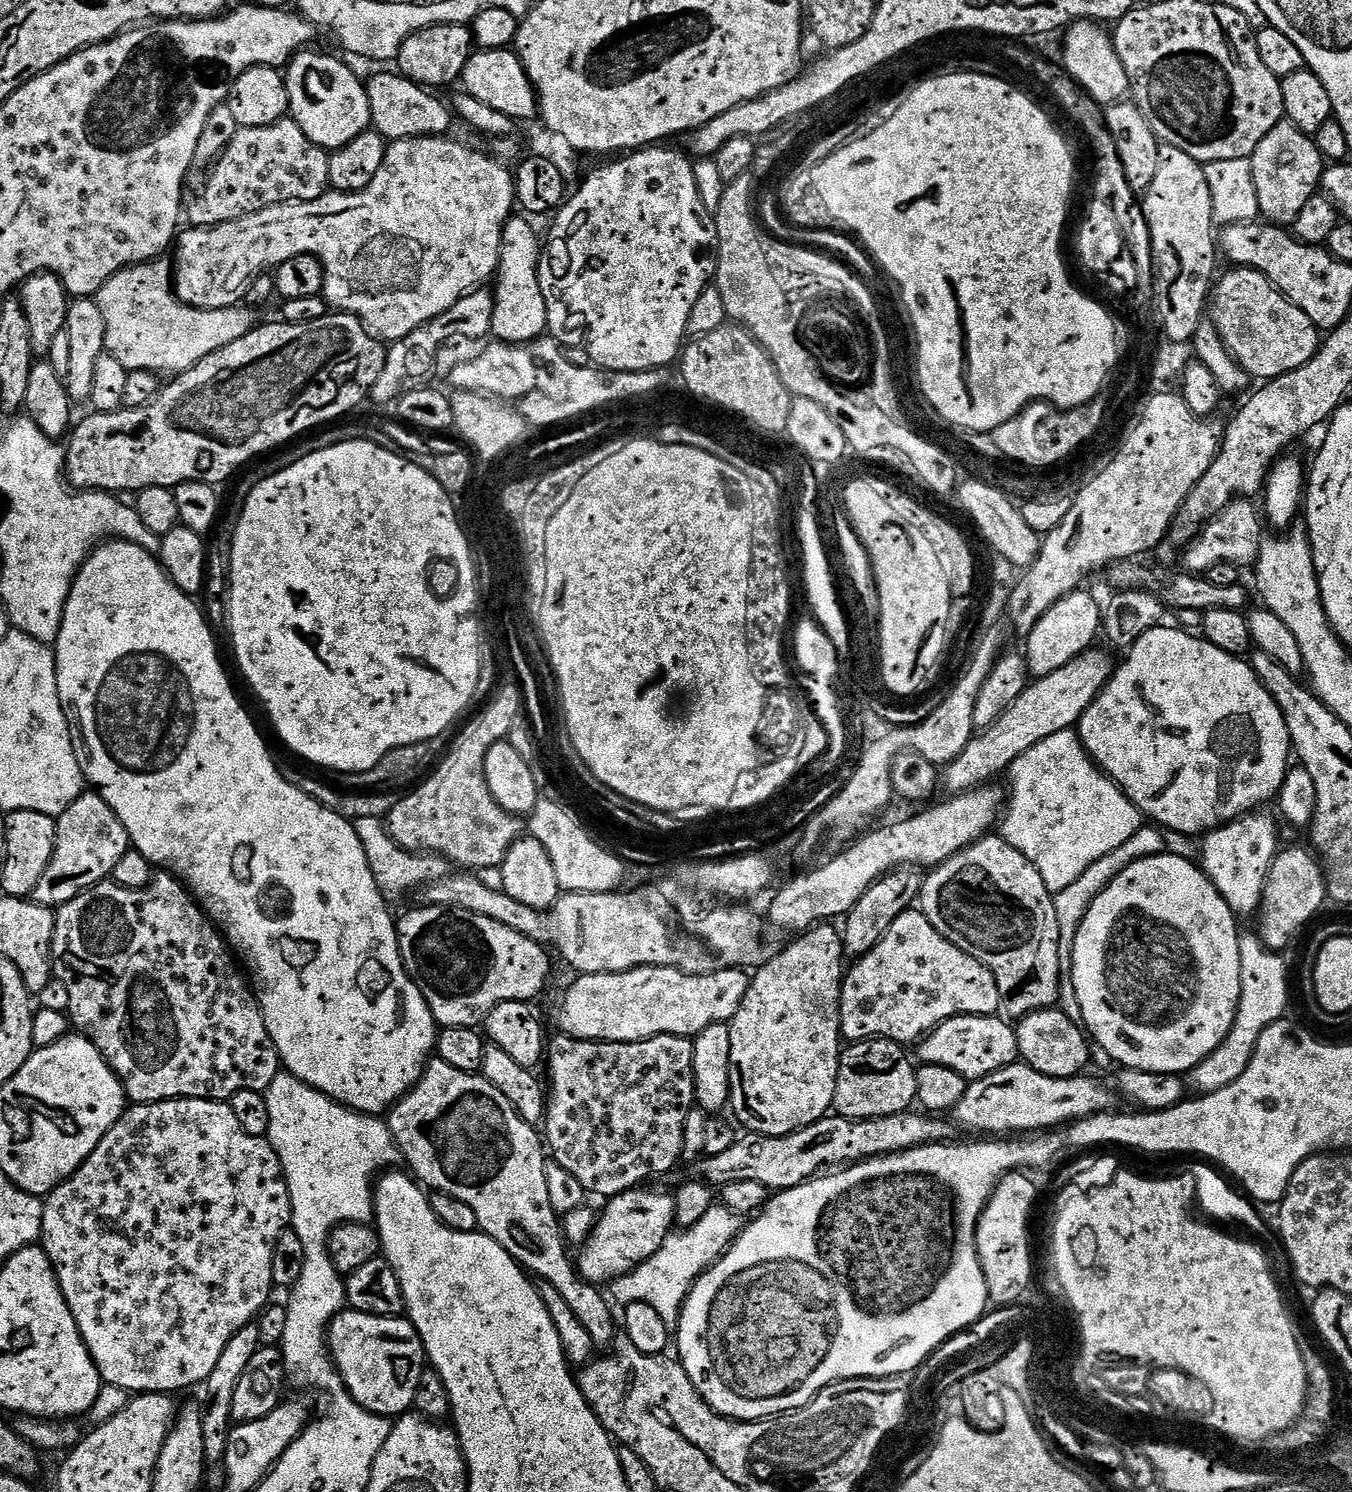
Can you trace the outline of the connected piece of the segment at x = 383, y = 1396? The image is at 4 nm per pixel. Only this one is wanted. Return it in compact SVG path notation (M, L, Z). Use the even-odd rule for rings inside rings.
M351 1310L339 1312L328 1326L326 1347L346 1391L367 1412L399 1418L412 1408L418 1382L426 1367L426 1357L418 1330L414 1330L407 1318Z

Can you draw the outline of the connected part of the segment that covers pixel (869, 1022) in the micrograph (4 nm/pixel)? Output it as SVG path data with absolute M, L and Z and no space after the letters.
M919 910L904 912L886 934L864 956L847 969L840 985L840 1034L845 1041L895 1040L901 1046L915 1045L925 1034L955 1016L994 1016L1001 1011L998 982L978 958L958 950L954 942L942 938Z

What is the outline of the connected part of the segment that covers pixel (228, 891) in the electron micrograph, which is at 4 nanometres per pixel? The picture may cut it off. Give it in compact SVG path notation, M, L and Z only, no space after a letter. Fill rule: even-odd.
M111 539L99 545L84 561L80 573L72 581L62 618L62 630L54 645L58 694L62 698L66 722L70 726L70 738L74 742L78 766L85 781L99 792L114 814L118 814L131 847L141 852L157 869L167 870L175 876L208 913L242 964L244 959L243 967L249 973L256 972L254 988L258 993L266 1030L270 1030L270 1038L278 1050L283 1067L303 1084L309 1084L314 1090L326 1094L353 1112L383 1117L415 1087L422 1078L424 1067L433 1059L438 1035L436 1019L422 990L404 968L397 917L392 917L384 901L385 893L370 870L370 862L356 833L355 823L307 796L283 771L276 769L272 752L267 742L260 737L251 714L236 697L232 680L220 661L216 640L199 606L192 600L195 599L189 593L168 579L159 559L153 553L142 550L142 546Z

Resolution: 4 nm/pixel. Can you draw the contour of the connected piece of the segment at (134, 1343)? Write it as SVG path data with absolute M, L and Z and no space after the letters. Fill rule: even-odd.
M164 1100L160 1104L138 1104L129 1107L115 1126L102 1138L102 1142L98 1142L98 1146L90 1154L90 1158L86 1158L86 1162L82 1162L82 1166L68 1180L64 1180L54 1191L49 1192L43 1205L44 1217L40 1227L42 1247L50 1258L52 1269L56 1272L62 1294L70 1306L70 1314L74 1314L74 1322L78 1322L78 1330L86 1342L89 1354L92 1355L92 1361L96 1364L101 1381L105 1384L124 1388L129 1394L146 1392L177 1394L176 1392L182 1391L183 1388L192 1388L195 1384L203 1385L208 1381L214 1366L218 1366L218 1358L222 1358L222 1350L226 1350L226 1342L230 1342L230 1338L234 1338L234 1334L238 1334L247 1324L253 1323L269 1303L270 1297L268 1295L274 1292L272 1275L270 1274L270 1258L274 1254L274 1242L278 1238L278 1234L282 1234L284 1229L289 1227L292 1219L292 1203L288 1193L288 1183L284 1180L282 1162L278 1158L274 1146L265 1137L246 1134L246 1130L242 1130L241 1124L238 1123L238 1118L234 1118L231 1103L218 1100Z

